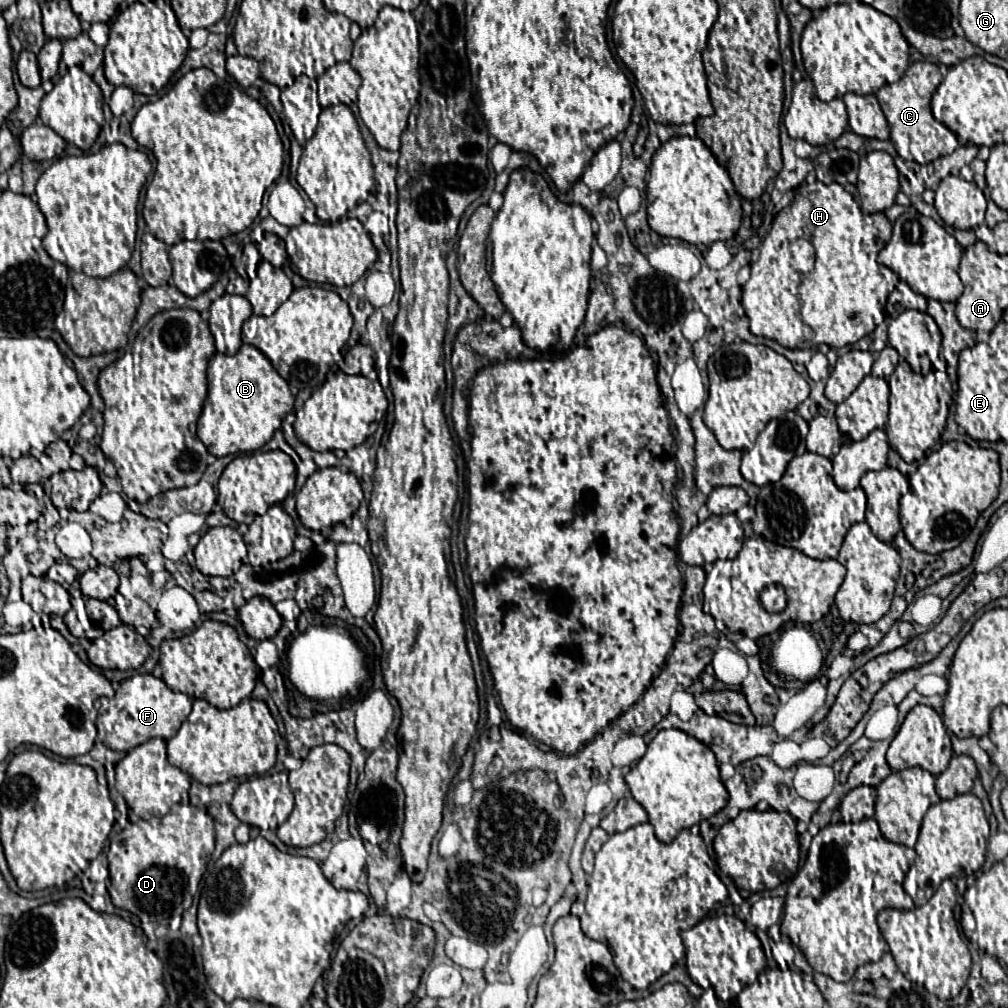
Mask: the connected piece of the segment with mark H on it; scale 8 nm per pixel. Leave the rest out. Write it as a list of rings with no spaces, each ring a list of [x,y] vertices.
[[[837,182],[801,184],[793,202],[775,216],[773,228],[759,248],[759,258],[751,264],[751,278],[742,288],[741,304],[755,336],[771,338],[785,348],[819,344],[843,348],[859,342],[885,320],[887,298],[900,281],[897,274],[877,261],[879,250],[891,238],[891,222],[883,212],[863,214],[845,189]]]

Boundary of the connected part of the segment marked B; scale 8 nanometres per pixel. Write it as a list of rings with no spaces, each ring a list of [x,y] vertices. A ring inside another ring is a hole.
[[[243,344],[235,356],[215,354],[209,360],[207,380],[209,394],[197,420],[197,436],[213,456],[259,450],[293,410],[289,384],[269,364],[269,358],[251,344]]]

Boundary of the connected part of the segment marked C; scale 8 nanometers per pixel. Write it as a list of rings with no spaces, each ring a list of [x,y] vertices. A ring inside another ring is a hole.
[[[913,62],[905,70],[899,82],[879,88],[879,92],[875,94],[889,122],[890,140],[895,144],[895,150],[899,152],[899,156],[905,160],[927,164],[941,156],[951,154],[959,147],[955,134],[931,114],[931,96],[937,90],[939,82],[941,82],[941,72],[937,64]],[[905,138],[907,138],[907,144],[905,144]]]

